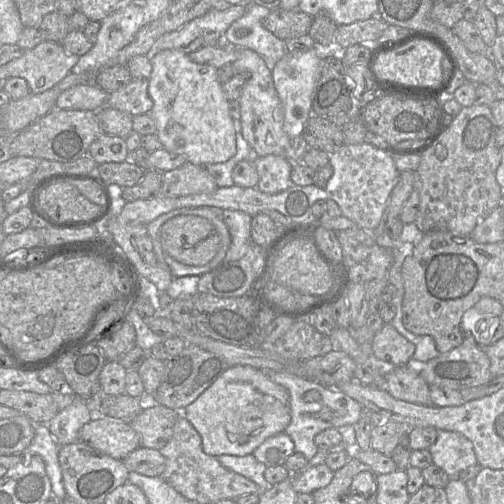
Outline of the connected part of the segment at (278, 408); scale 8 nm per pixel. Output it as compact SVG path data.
M235 365L220 375L182 415L202 440L203 451L211 456L253 454L267 438L285 431L291 421L290 397L286 388L249 365Z

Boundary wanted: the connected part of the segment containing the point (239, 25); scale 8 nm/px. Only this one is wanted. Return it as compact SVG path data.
M249 2L245 14L231 24L225 38L237 47L258 53L272 70L288 51L285 42L263 26L263 20L270 12L268 8Z

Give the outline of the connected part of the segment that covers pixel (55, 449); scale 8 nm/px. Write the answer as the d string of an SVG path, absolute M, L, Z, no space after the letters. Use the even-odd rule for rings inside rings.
M35 424L34 437L27 452L37 454L43 459L46 473L51 482L52 497L56 500L66 498L59 464L59 448L60 445L52 436L47 424Z

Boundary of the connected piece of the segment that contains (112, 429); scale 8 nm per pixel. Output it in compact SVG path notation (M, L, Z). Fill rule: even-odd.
M95 415L82 426L78 433L78 441L83 441L97 452L118 460L124 460L140 447L139 436L130 422L101 415Z

